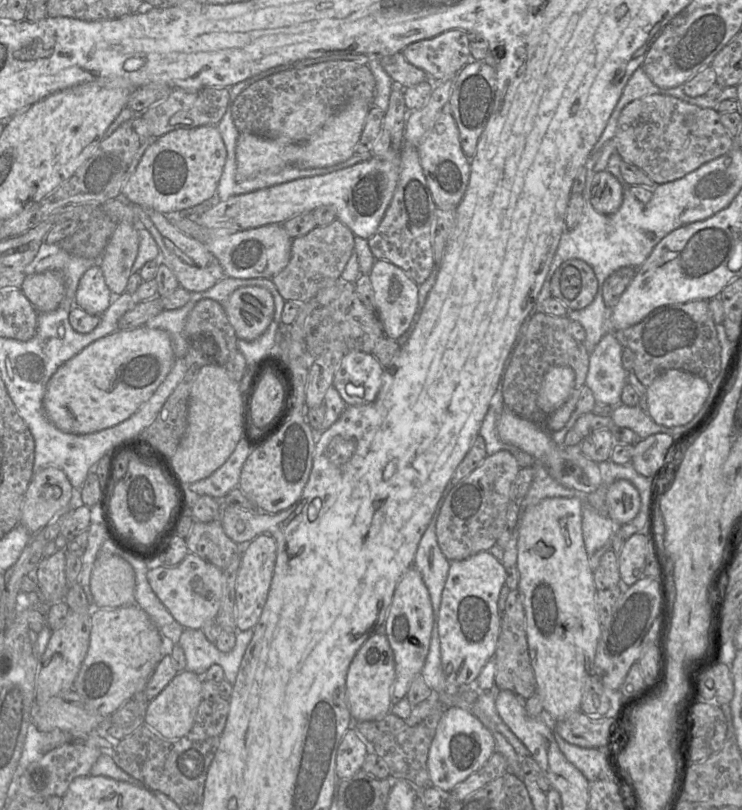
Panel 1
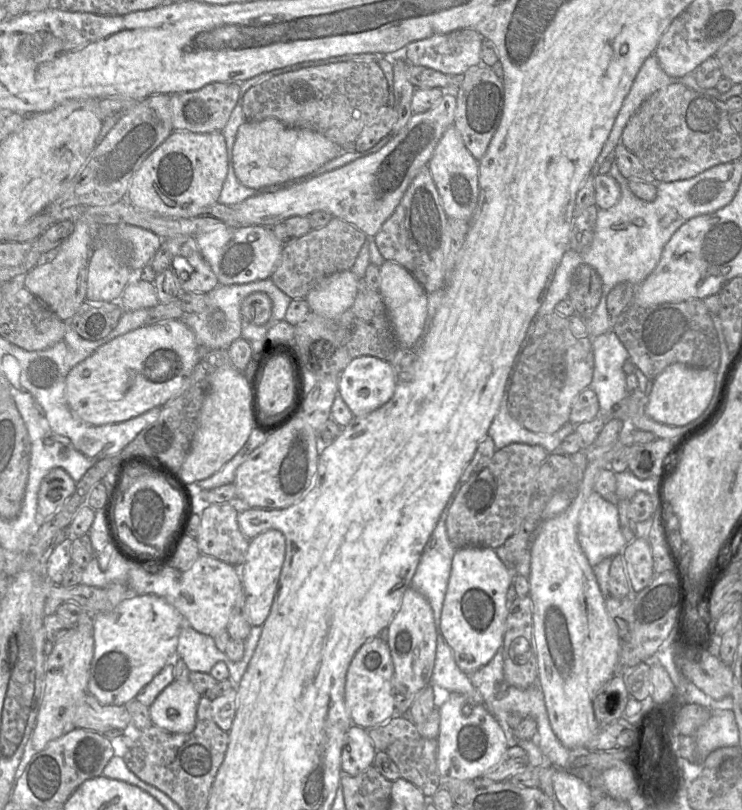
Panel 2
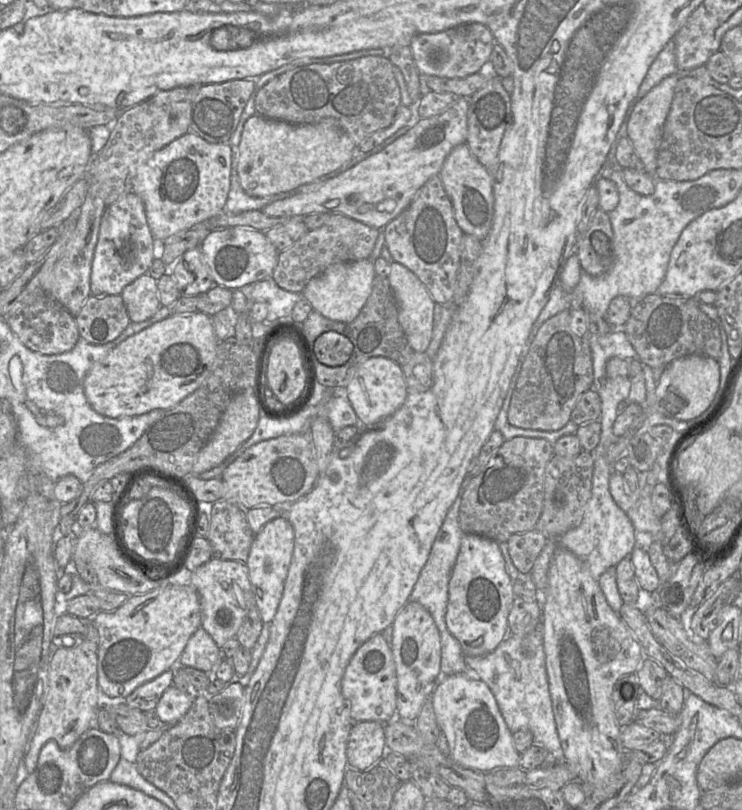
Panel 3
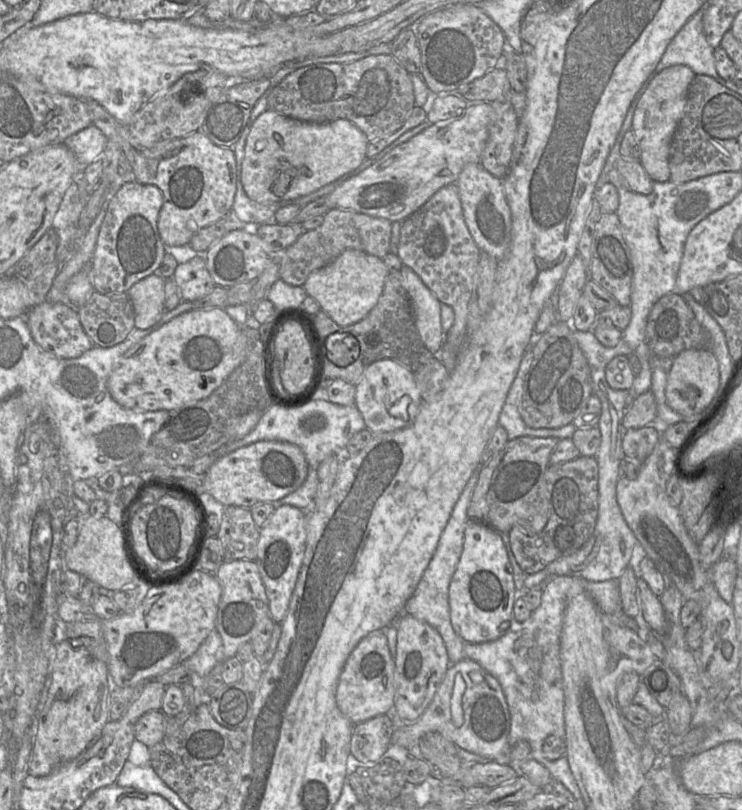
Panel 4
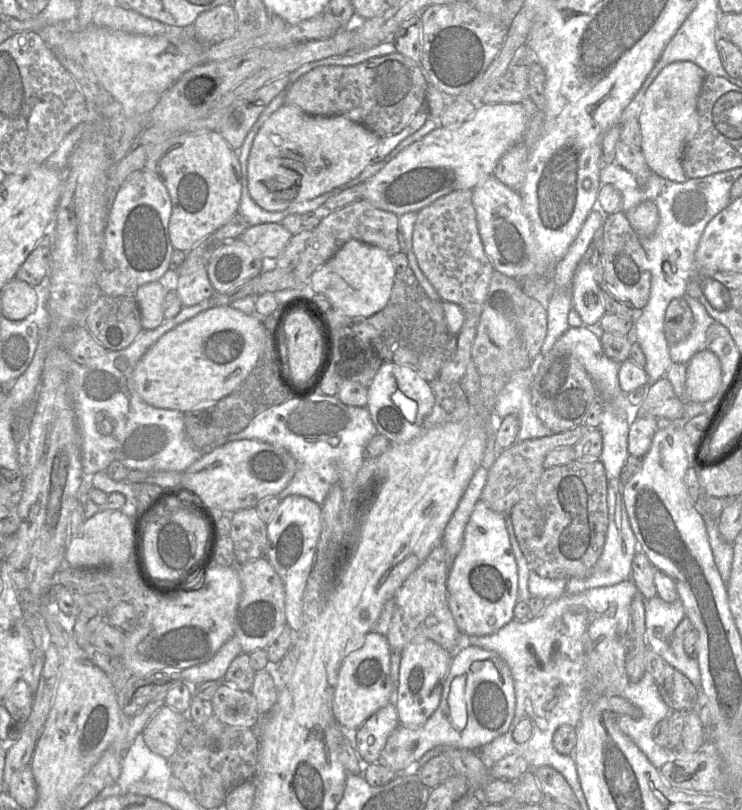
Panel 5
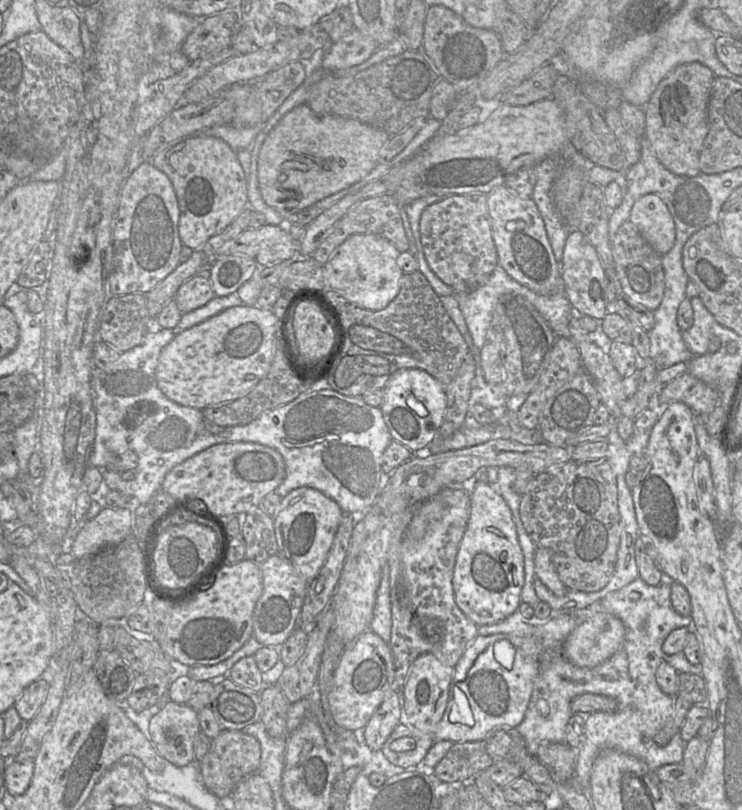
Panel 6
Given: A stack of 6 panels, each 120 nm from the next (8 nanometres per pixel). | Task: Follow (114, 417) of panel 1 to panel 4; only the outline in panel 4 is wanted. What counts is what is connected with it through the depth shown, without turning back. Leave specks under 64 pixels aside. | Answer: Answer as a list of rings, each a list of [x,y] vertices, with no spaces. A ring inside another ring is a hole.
[[[223,308],[184,312],[128,349],[115,364],[108,391],[123,408],[157,411],[181,408],[208,397],[244,361],[246,339]]]

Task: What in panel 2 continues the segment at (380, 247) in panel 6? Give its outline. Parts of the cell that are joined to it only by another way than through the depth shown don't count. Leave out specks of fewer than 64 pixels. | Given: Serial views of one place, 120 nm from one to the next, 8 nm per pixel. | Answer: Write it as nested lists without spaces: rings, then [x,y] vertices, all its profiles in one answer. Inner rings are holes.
[[[351,271],[323,278],[305,297],[310,311],[324,317],[337,317],[349,309],[358,291],[359,278]]]

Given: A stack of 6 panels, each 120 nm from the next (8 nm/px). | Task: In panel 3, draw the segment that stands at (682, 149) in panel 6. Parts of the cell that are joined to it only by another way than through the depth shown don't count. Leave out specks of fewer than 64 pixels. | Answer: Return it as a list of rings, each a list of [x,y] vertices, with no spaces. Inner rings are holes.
[[[676,75],[662,79],[634,106],[627,126],[627,137],[631,141],[637,155],[641,159],[645,172],[656,176],[657,155],[660,146],[663,127],[670,110],[674,96],[674,89],[679,80]]]

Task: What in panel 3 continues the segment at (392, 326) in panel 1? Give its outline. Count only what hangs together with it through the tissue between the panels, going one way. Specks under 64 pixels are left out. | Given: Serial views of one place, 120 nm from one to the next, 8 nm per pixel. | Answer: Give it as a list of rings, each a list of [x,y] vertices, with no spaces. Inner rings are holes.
[[[392,261],[387,277],[398,308],[398,321],[415,352],[425,352],[431,342],[435,302],[418,277],[405,266]]]

